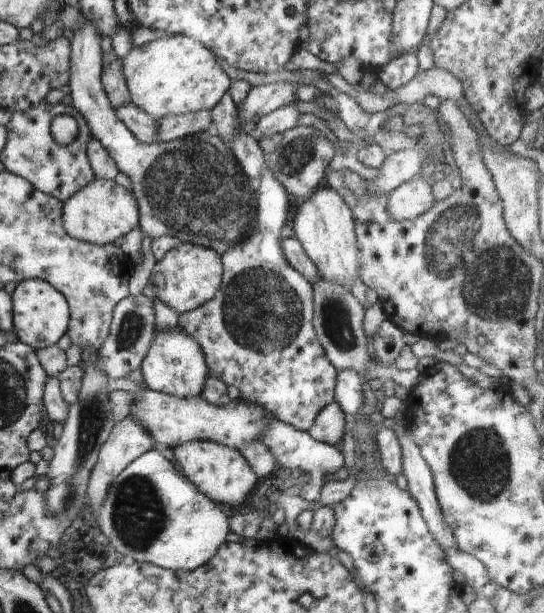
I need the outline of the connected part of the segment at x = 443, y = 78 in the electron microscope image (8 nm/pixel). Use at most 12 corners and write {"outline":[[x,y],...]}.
{"outline":[[438,66],[383,94],[354,86],[367,113],[420,103],[426,95],[460,103],[462,83]]}

